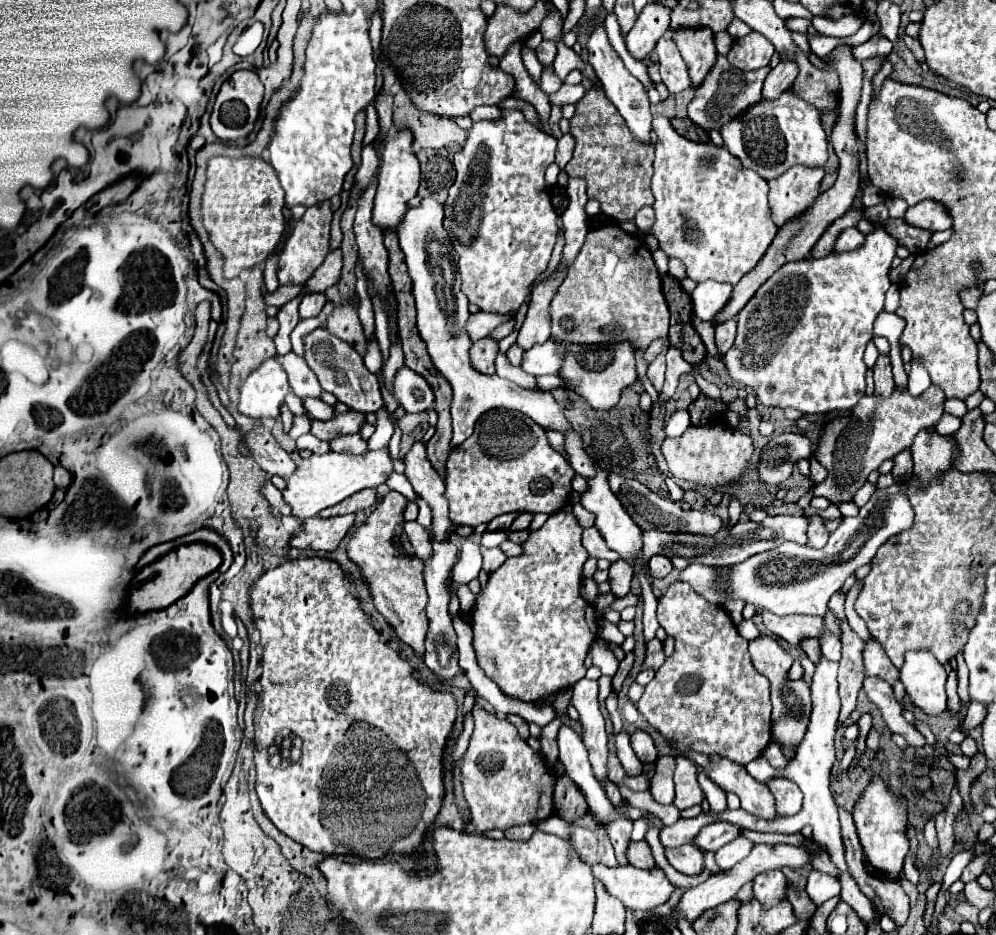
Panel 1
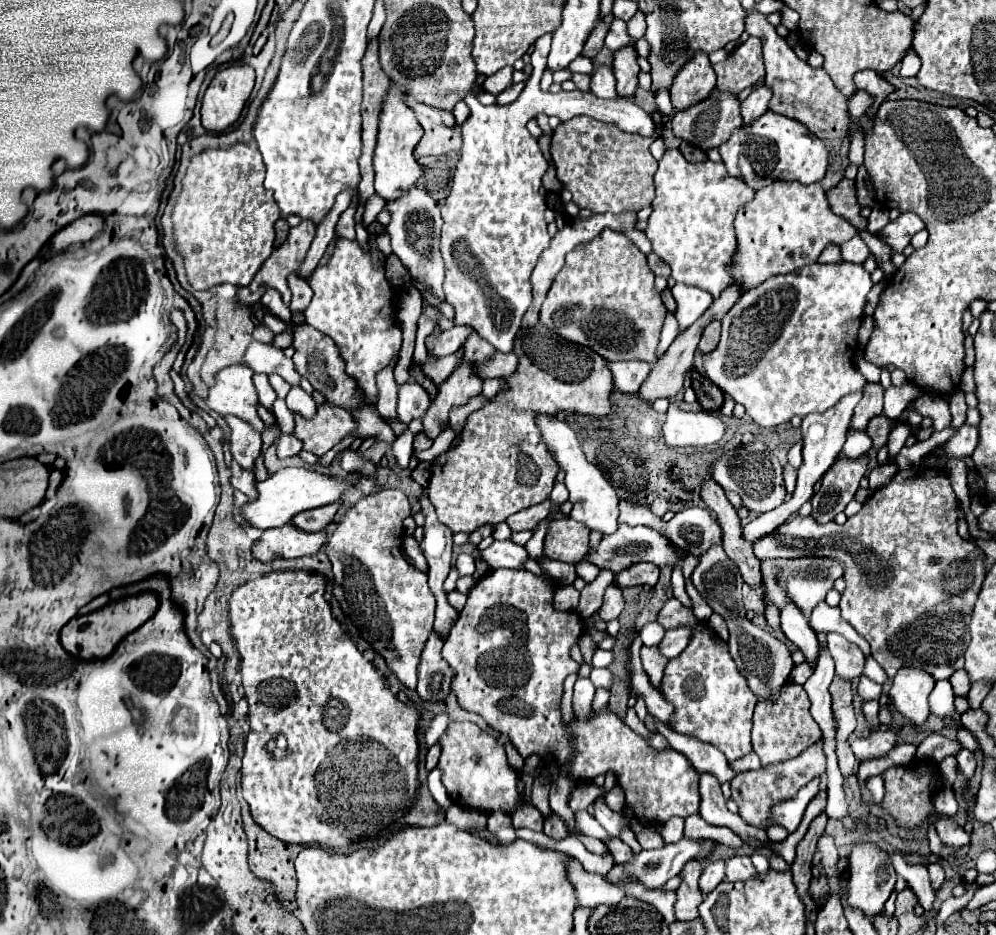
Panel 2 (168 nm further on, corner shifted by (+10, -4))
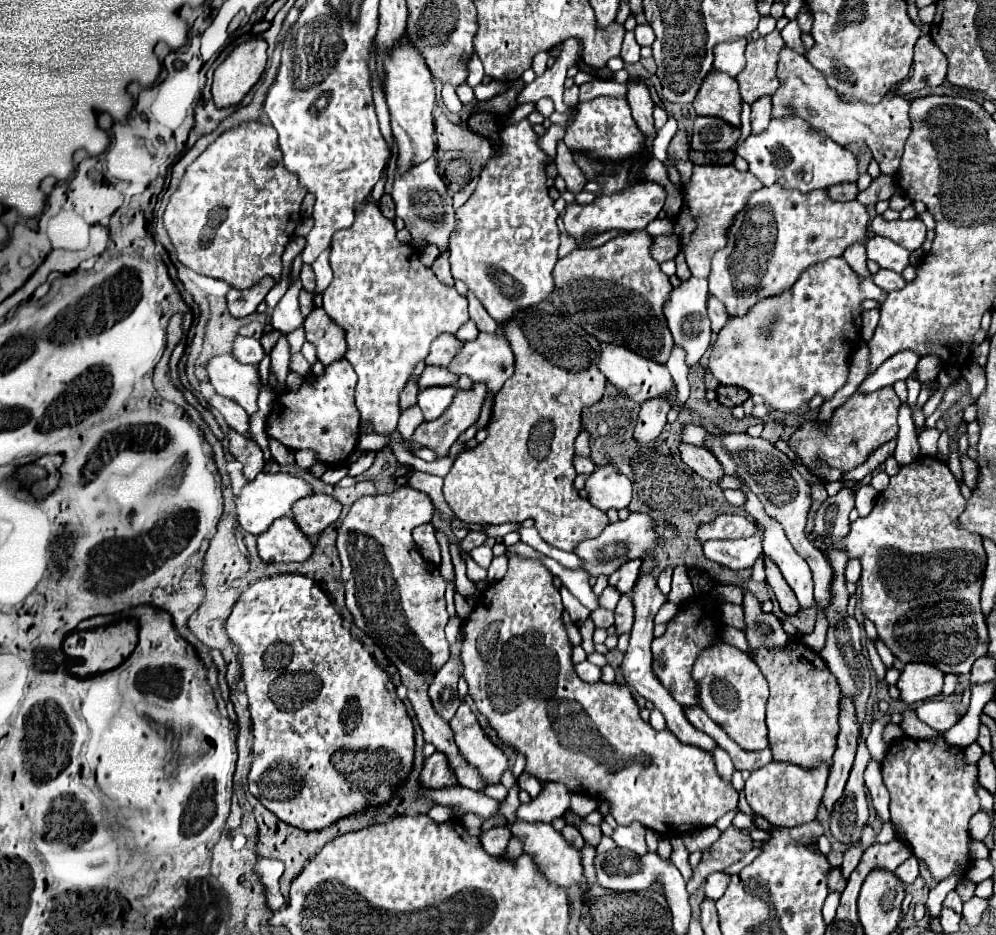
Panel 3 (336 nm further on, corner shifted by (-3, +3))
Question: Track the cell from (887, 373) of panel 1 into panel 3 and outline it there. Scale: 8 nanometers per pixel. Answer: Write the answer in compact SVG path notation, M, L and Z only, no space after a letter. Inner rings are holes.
M893 386L871 392L867 396L853 394L841 408L835 410L829 426L815 426L815 422L803 424L789 440L789 446L799 454L807 468L815 468L817 460L827 462L839 470L851 470L863 464L873 450L897 436L897 410L901 400Z

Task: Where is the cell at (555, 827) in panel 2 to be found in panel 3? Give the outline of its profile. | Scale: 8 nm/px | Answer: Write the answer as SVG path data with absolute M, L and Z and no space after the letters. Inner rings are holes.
M567 824L567 826L561 830L561 834L563 834L563 838L565 838L567 842L571 842L575 848L581 848L581 846L585 844L585 840L583 840L581 834L579 834L579 830L577 830L575 826L571 826L571 824Z

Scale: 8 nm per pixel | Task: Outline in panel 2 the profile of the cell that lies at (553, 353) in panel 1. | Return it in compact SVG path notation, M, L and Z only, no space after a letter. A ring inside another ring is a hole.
M494 353L494 359L490 363L470 363L474 373L486 381L486 379L496 379L496 377L510 377L516 371L518 357L514 353Z

